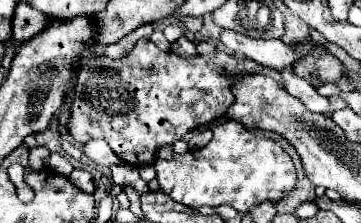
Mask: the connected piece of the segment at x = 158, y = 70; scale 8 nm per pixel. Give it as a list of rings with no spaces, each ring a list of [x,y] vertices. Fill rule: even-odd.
[[[138,39],[134,49],[118,61],[102,59],[100,63],[100,57],[96,57],[84,59],[80,63],[68,131],[82,145],[90,137],[100,137],[122,161],[134,167],[146,165],[154,161],[156,149],[160,149],[162,145],[172,145],[176,139],[182,139],[190,129],[220,119],[234,103],[234,93],[230,93],[230,85],[234,83],[234,77],[242,77],[242,73],[264,73],[264,67],[256,61],[228,57],[224,53],[216,53],[216,57],[212,59],[202,55],[178,57],[176,53],[160,51],[150,39]]]

